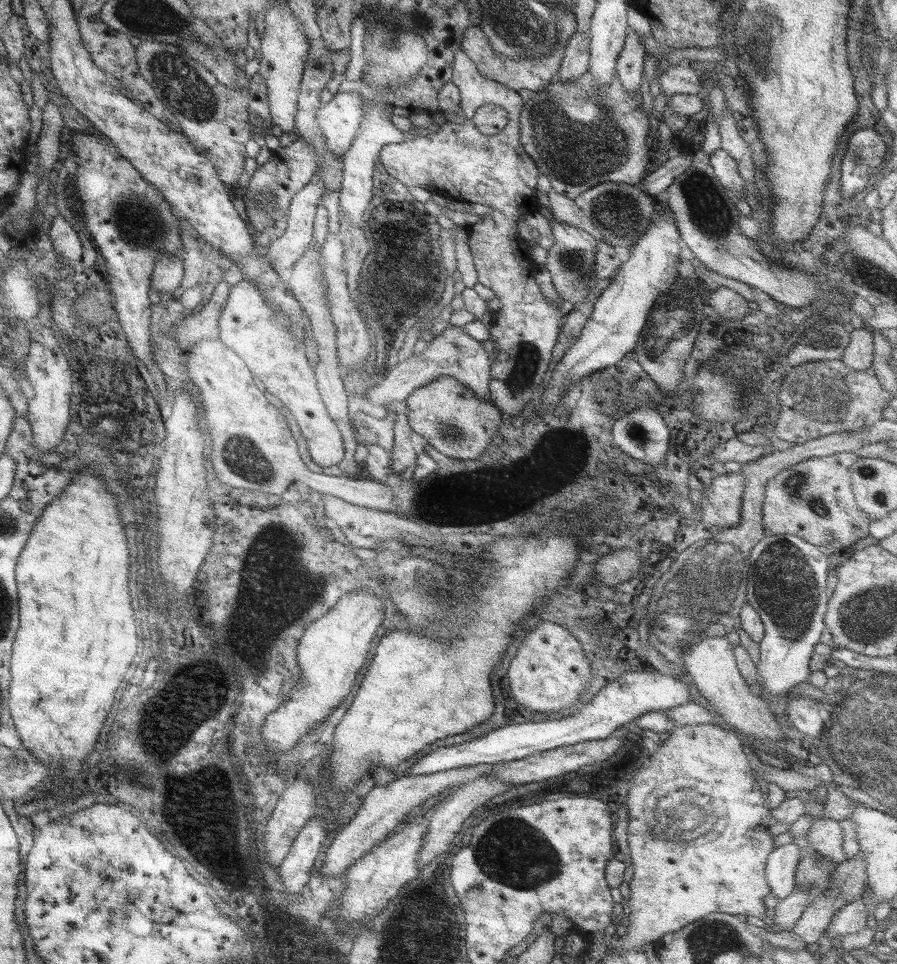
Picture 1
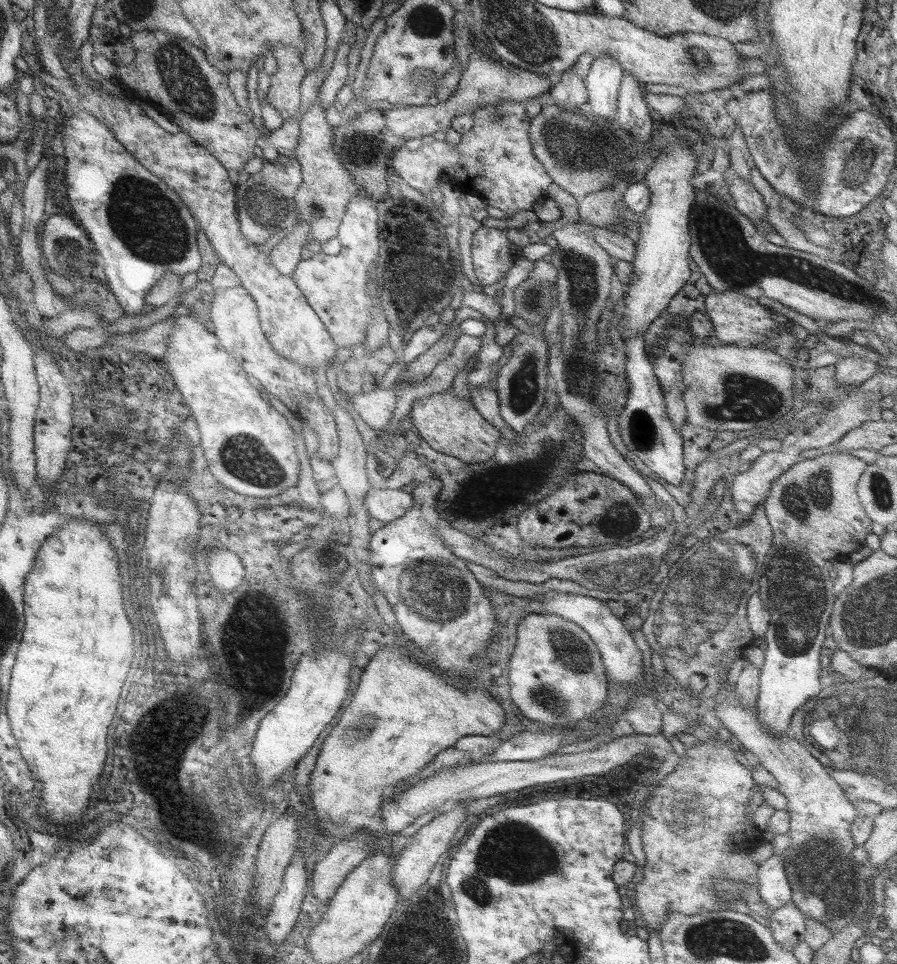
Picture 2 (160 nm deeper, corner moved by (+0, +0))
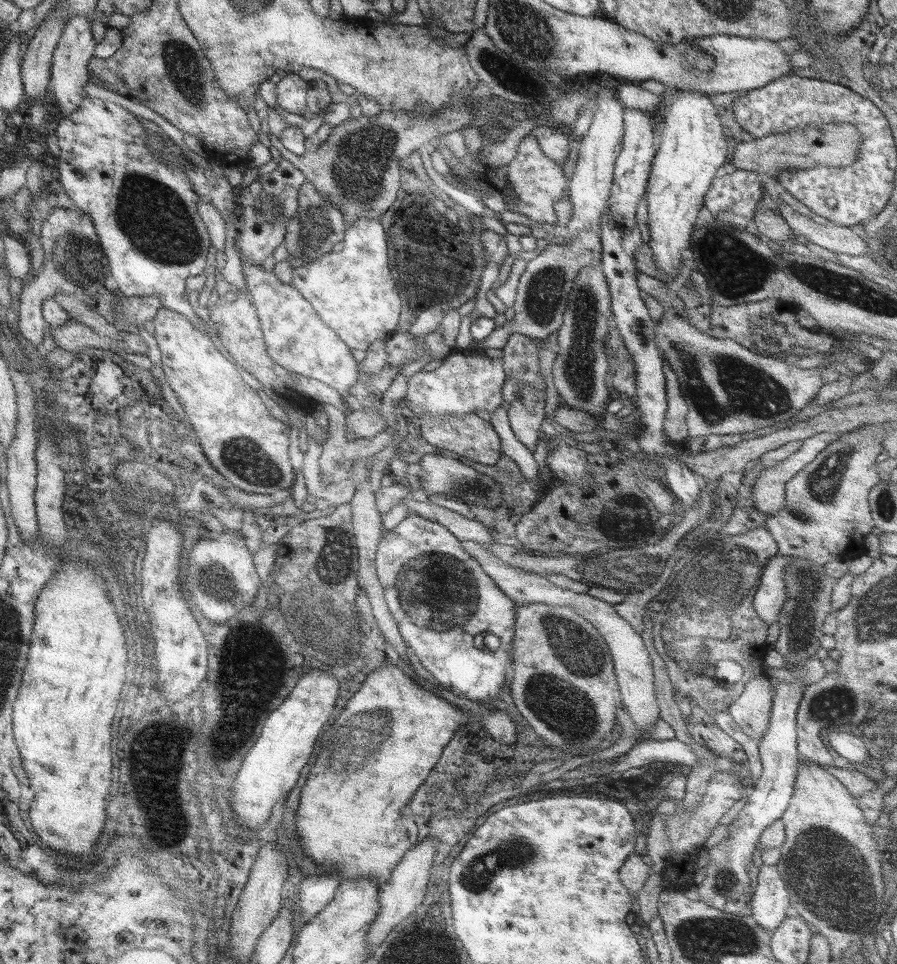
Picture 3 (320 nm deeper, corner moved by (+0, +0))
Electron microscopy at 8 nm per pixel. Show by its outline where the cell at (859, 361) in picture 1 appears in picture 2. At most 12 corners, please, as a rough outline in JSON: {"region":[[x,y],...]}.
{"region":[[851,354],[834,365],[839,387],[857,387],[878,370]]}

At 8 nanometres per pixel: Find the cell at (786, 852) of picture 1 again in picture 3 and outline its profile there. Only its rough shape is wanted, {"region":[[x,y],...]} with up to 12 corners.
{"region":[[762,864],[750,916],[770,935],[789,895],[776,866]]}

